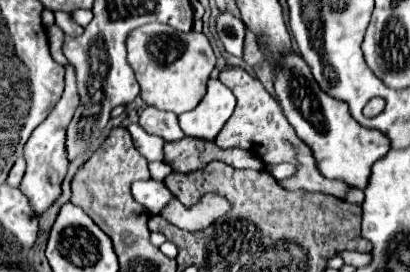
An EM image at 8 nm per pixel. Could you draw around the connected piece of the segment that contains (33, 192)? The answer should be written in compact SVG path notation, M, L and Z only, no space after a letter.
M68 65L66 67L66 89L64 95L60 97L60 101L56 103L56 107L50 111L50 115L44 119L42 125L38 125L34 129L34 133L30 135L26 147L24 147L24 157L26 157L26 173L20 181L20 191L28 197L30 207L34 211L36 217L42 217L42 213L54 205L54 201L60 197L60 185L62 179L66 175L66 167L68 167L68 159L66 159L66 149L64 149L64 125L68 125L68 121L72 119L74 109L78 107L78 97L76 97L76 79L74 79L74 69Z

